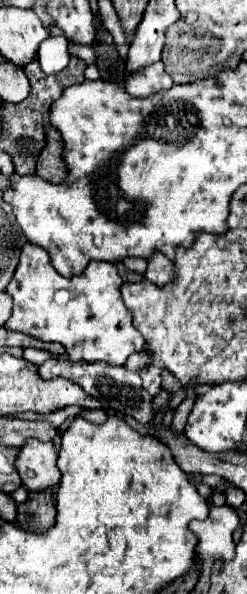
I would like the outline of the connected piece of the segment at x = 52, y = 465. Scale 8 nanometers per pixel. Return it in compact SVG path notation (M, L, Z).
M36 438L26 440L18 448L16 470L22 480L22 488L28 492L46 490L60 482L60 470L56 468L56 450L52 442L40 442Z

